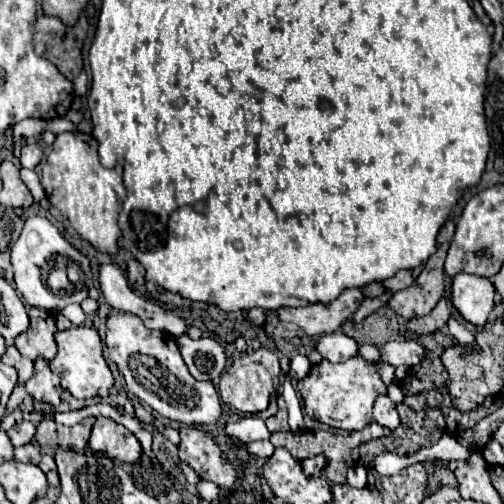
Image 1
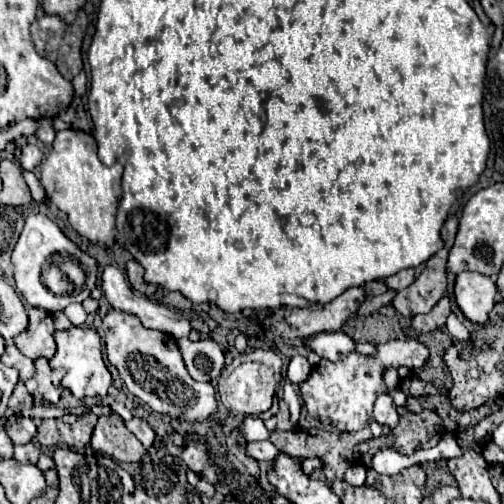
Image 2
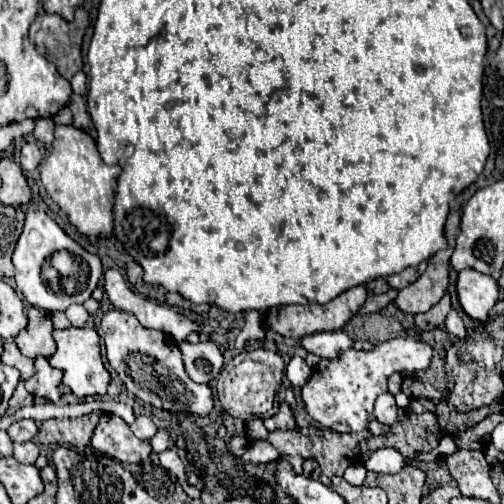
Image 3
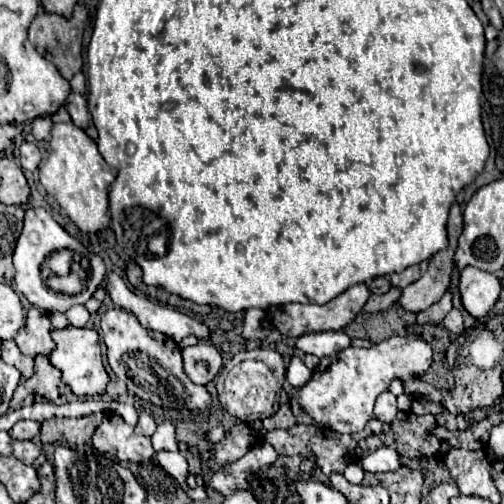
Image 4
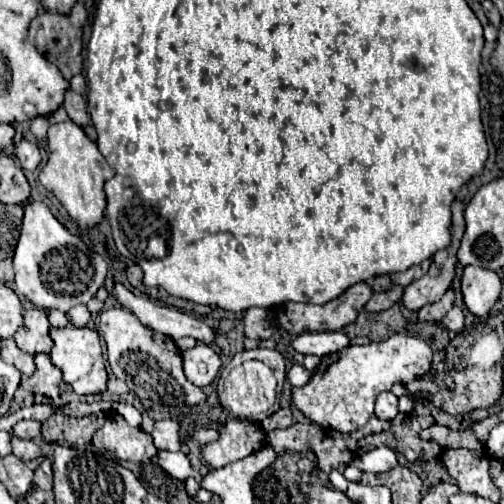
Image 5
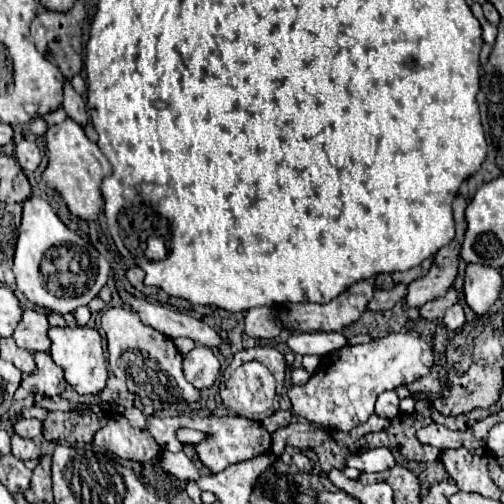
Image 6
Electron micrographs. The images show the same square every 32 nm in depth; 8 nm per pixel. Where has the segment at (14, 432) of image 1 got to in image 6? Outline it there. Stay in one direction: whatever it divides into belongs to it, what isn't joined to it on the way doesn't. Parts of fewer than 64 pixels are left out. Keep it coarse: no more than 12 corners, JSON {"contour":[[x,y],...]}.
{"contour":[[22,418],[14,432],[22,438],[42,434],[42,420]]}

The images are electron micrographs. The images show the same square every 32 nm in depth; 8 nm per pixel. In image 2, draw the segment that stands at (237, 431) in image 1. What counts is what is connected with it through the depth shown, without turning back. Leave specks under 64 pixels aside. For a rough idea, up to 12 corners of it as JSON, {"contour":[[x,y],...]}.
{"contour":[[248,416],[236,429],[223,425],[223,434],[233,430],[246,442],[264,440],[270,436],[258,416]]}

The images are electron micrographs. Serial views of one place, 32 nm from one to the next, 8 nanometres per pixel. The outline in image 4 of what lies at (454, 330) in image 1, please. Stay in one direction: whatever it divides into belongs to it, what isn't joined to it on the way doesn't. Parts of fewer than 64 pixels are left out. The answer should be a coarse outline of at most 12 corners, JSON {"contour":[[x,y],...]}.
{"contour":[[452,308],[442,322],[452,334],[465,331],[462,314]]}

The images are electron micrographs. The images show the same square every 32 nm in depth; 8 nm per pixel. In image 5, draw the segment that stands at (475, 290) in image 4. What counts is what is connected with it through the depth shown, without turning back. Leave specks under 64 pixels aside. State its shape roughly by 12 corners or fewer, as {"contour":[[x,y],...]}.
{"contour":[[466,266],[464,304],[484,316],[502,290],[502,278],[480,266]]}

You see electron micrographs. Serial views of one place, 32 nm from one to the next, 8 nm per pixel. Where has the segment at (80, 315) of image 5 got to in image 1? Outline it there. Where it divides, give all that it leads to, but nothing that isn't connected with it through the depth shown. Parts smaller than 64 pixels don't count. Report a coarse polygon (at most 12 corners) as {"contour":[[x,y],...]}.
{"contour":[[68,304],[62,310],[74,326],[86,320],[80,304]]}

